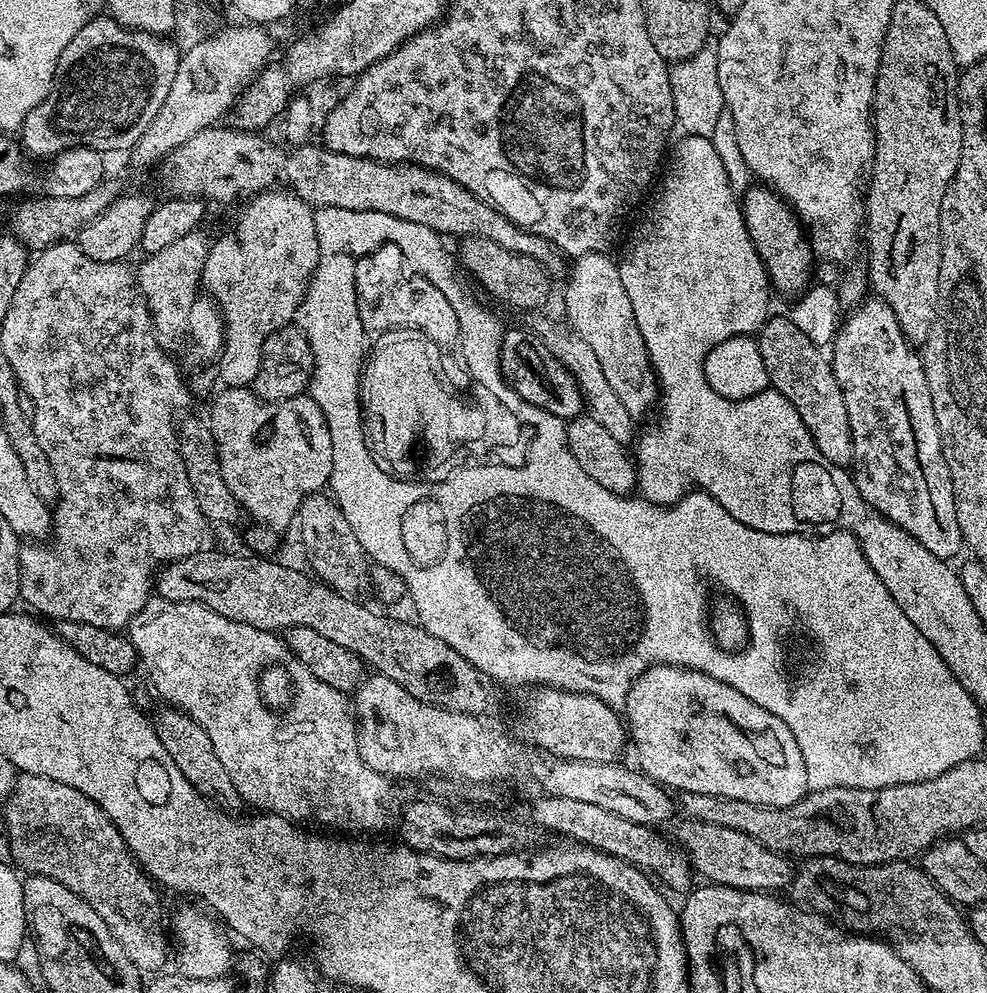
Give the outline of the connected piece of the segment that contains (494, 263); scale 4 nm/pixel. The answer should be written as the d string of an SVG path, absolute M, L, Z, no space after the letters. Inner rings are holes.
M466 236L459 241L459 263L480 282L481 286L496 300L509 304L512 308L540 308L548 300L548 291L552 284L548 281L549 269L539 264L526 254L518 254L514 250L506 250L498 246L498 242L490 242L490 238Z

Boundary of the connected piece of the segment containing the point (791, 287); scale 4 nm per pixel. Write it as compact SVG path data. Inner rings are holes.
M755 186L748 193L743 193L742 207L746 230L758 250L764 269L768 272L771 287L780 292L800 294L809 283L808 271L812 268L814 253L809 237L797 215L781 200L771 188ZM804 231L804 232L803 232ZM805 283L805 284L804 284Z

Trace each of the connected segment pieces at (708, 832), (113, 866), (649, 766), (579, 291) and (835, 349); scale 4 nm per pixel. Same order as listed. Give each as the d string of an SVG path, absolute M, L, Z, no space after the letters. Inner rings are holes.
M683 818L674 828L677 843L683 842L691 867L704 876L709 883L726 885L728 888L744 891L776 892L791 883L794 866L789 857L762 846L754 838L742 831L704 823L701 820ZM792 863L792 865L790 864Z
M27 774L17 779L3 808L11 859L21 869L24 867L25 873L54 878L74 890L106 922L141 973L159 973L168 956L170 960L170 936L156 893L158 888L128 851L110 817L93 800L88 800L86 794L74 790L74 786Z
M653 664L633 682L632 688L623 702L622 712L626 717L626 732L630 737L631 747L632 744L636 747L637 762L635 761L635 763L638 765L639 771L655 780L656 783L663 784L669 790L675 790L680 794L693 792L694 794L718 794L722 798L742 798L742 802L761 804L771 808L794 806L794 802L807 796L810 791L806 762L802 760L802 750L798 748L798 742L794 738L790 726L786 726L786 722L782 722L782 718L770 714L770 710L766 710L755 704L750 698L746 698L746 694L738 694L738 690L734 690L726 682L718 682L718 678L710 678L710 674L699 672L693 668L680 668L677 664Z
M591 252L571 261L572 273L564 288L564 312L572 331L594 350L618 399L630 410L632 417L640 418L657 407L660 382L652 369L642 330L638 330L638 322L634 319L634 306L630 306L626 286L622 286L619 263L610 257L603 252Z
M879 298L865 299L859 306L853 307L848 317L843 317L842 323L836 329L835 340L830 345L830 359L834 374L837 376L838 386L842 390L842 398L845 399L846 412L849 414L850 434L853 440L853 456L850 463L850 471L853 480L856 481L856 488L860 491L860 496L865 500L875 512L887 518L891 524L897 524L902 530L909 532L913 538L920 540L926 550L935 554L938 558L951 561L952 556L960 552L960 548L965 547L964 536L958 526L956 517L956 507L954 506L954 490L950 482L950 470L946 466L946 458L942 454L940 445L940 435L938 434L938 418L934 418L934 406L930 402L930 386L926 382L924 373L924 361L921 353L905 340L902 334L902 326L898 326L898 318L894 318L894 312L886 302Z

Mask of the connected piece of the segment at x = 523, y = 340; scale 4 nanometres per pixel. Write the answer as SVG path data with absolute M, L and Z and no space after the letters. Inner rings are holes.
M504 328L500 343L500 373L509 386L526 402L554 414L565 422L585 411L584 395L576 379L558 362L535 331L524 328Z

